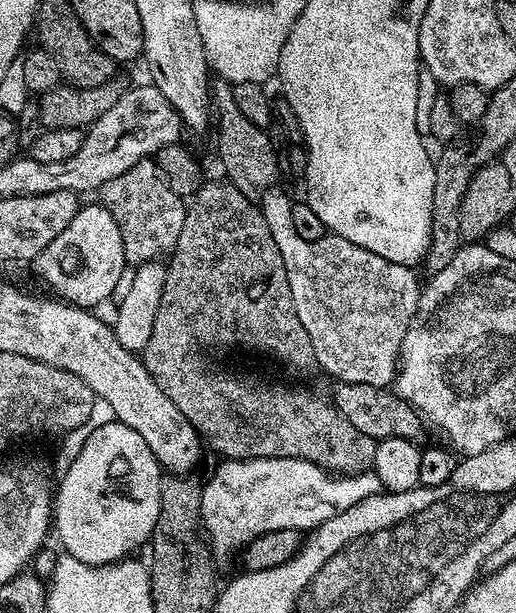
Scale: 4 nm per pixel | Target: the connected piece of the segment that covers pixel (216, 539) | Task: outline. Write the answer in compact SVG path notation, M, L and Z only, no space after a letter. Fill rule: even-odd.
M231 458L219 461L214 475L206 478L200 500L201 525L208 535L208 543L217 547L218 559L228 560L237 555L243 546L264 532L292 528L303 532L313 532L320 524L348 512L352 504L360 504L373 494L383 493L382 481L373 472L353 476L335 476L329 470L322 470L316 464L299 458Z

